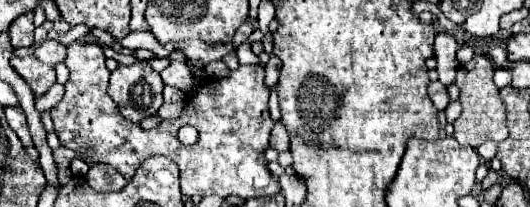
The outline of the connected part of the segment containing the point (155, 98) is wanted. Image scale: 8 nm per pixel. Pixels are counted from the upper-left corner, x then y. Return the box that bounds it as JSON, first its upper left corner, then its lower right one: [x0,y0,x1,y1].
[108,62,164,122]

